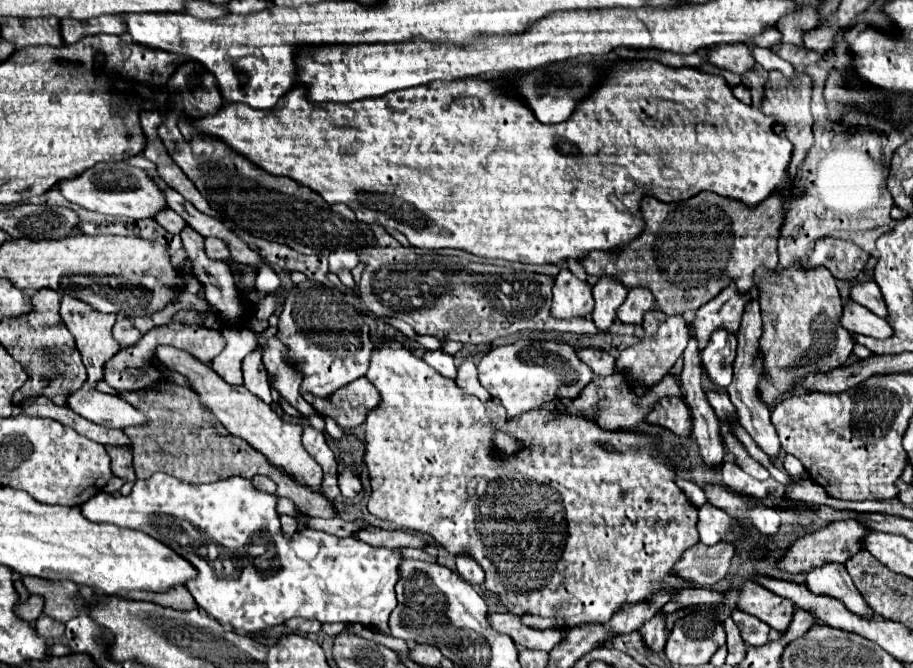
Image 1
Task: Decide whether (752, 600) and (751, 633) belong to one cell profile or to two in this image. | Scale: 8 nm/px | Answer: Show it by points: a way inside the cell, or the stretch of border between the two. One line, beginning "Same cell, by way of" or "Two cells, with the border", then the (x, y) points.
Two cells, with the border (737, 608), (768, 624), (773, 629), (773, 632)

